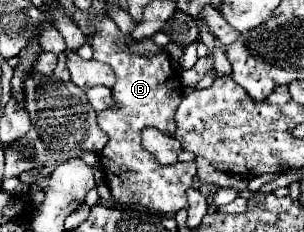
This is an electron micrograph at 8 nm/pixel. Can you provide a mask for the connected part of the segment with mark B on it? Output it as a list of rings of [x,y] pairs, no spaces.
[[[109,17],[95,21],[95,33],[97,37],[91,43],[93,59],[111,65],[117,75],[117,83],[111,89],[115,101],[113,107],[97,113],[97,125],[109,137],[107,145],[97,153],[97,157],[111,197],[119,203],[141,203],[143,207],[161,213],[177,213],[179,209],[187,209],[185,191],[191,187],[191,181],[197,175],[196,162],[159,165],[141,145],[141,131],[147,127],[155,127],[167,135],[175,133],[173,117],[183,97],[179,71],[173,67],[165,49],[157,51],[155,55],[131,53],[127,45],[121,45],[127,35],[123,35]]]

